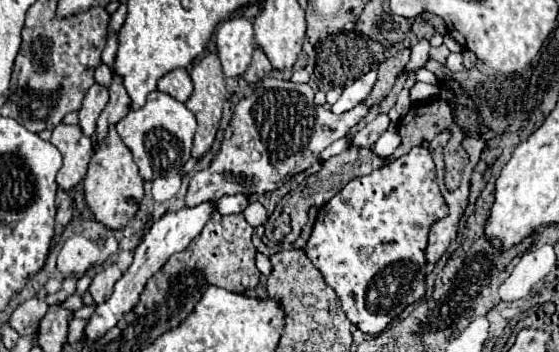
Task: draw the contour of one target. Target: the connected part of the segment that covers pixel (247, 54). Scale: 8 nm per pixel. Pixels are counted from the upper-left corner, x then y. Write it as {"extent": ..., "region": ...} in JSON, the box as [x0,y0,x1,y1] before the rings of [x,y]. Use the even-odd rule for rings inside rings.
{"extent":[217,17,255,77],"region":[[[245,17],[225,19],[217,27],[217,53],[223,63],[225,77],[239,77],[251,63],[255,49],[253,25]]]}

